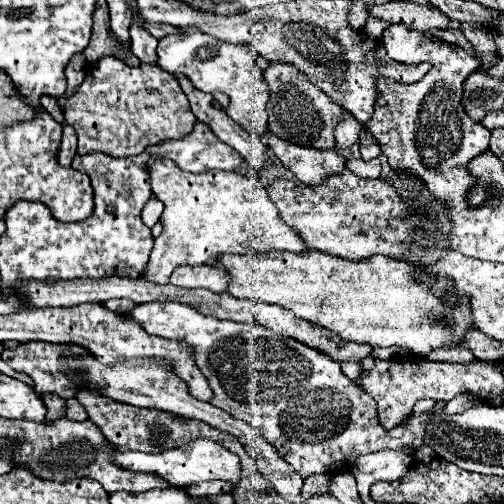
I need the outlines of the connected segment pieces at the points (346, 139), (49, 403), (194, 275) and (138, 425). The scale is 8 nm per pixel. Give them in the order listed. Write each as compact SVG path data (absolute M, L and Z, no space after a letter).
M346 114L344 120L336 126L336 150L348 148L354 142L358 142L360 130L362 130L362 124L356 118L352 118L350 114Z
M42 396L42 402L48 408L46 422L54 422L54 420L58 420L58 418L62 418L66 414L66 404L64 404L64 400L60 396Z
M178 266L172 276L170 284L182 286L182 288L206 288L210 292L228 294L230 278L224 270L218 270L214 266Z
M88 390L78 394L78 402L86 408L88 418L102 430L106 440L110 440L114 446L118 446L122 450L162 452L162 450L168 450L168 448L182 446L182 444L186 444L190 440L196 440L196 438L210 438L218 444L224 444L224 448L228 448L230 452L238 454L244 470L248 470L252 466L252 458L248 456L246 448L242 448L240 440L234 440L230 434L226 438L226 432L218 432L218 428L210 428L210 424L206 424L206 422L182 418L178 414L170 414L170 412L162 412L162 410L136 408L136 406L130 406L130 404L114 402L106 396L102 396L102 394L94 394L94 392L88 392Z

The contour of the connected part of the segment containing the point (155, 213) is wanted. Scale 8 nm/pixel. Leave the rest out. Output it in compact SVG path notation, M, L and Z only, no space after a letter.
M154 197L150 198L141 212L141 218L144 224L152 228L159 221L163 210L164 204L160 200Z

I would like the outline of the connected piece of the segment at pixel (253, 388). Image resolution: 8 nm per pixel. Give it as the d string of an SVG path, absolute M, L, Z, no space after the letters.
M176 302L136 304L134 308L128 310L126 316L136 320L152 336L186 344L194 354L196 366L200 368L200 372L210 382L210 388L214 390L210 402L230 412L232 416L248 422L256 432L260 432L260 436L264 436L280 452L280 456L286 462L290 462L296 468L296 472L302 478L314 472L330 474L334 470L338 472L338 468L352 468L356 458L362 454L378 452L384 448L390 450L406 446L420 448L424 444L422 422L414 424L416 420L410 418L398 428L384 430L378 420L374 400L366 392L362 392L350 378L344 376L340 364L298 340L290 340L288 336L278 336L268 328L262 328L260 324L240 324L240 322L226 322L202 316L194 308Z

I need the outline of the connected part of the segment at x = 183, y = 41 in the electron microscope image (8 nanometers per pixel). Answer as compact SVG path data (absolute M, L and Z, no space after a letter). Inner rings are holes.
M182 30L180 34L170 34L158 42L158 60L156 66L172 76L182 74L186 76L194 88L205 93L226 92L230 96L228 114L234 122L246 128L252 136L262 138L266 134L266 102L268 102L268 88L262 80L262 70L254 62L256 54L248 46L224 44L212 36L206 36L198 30ZM216 64L216 80L208 80L210 66Z

